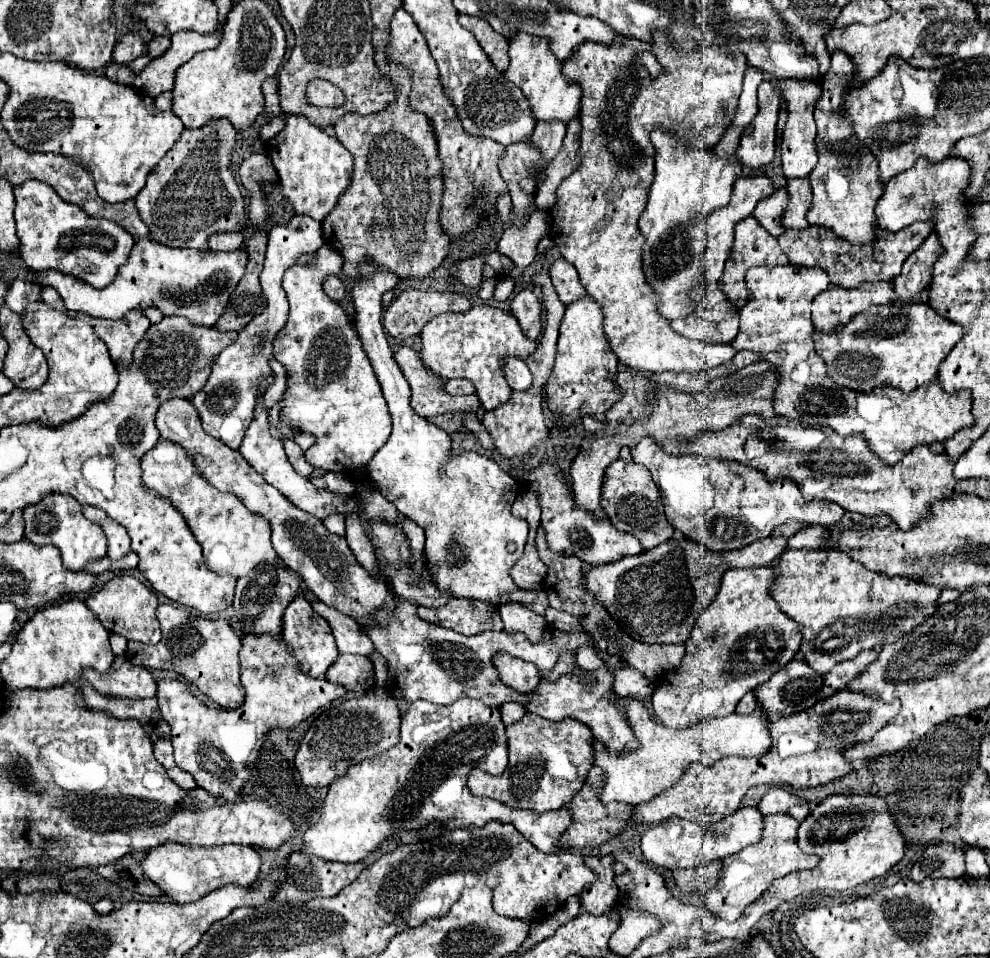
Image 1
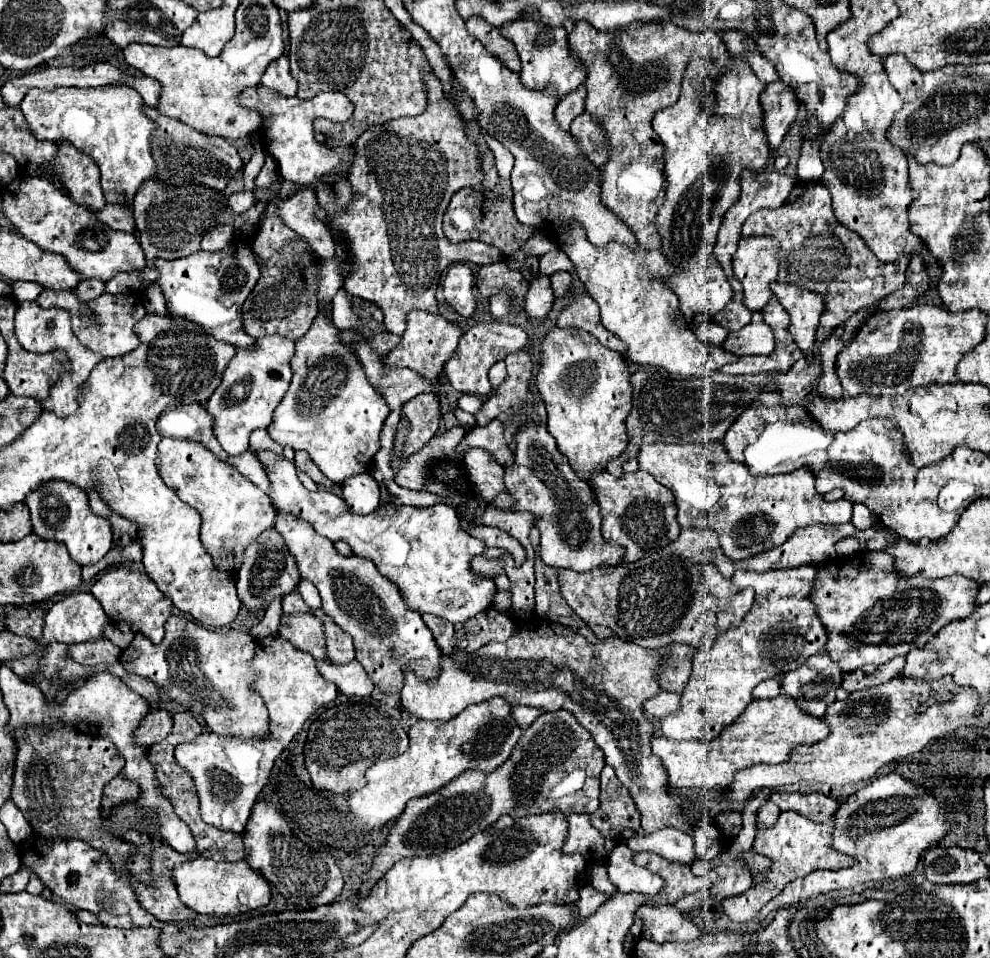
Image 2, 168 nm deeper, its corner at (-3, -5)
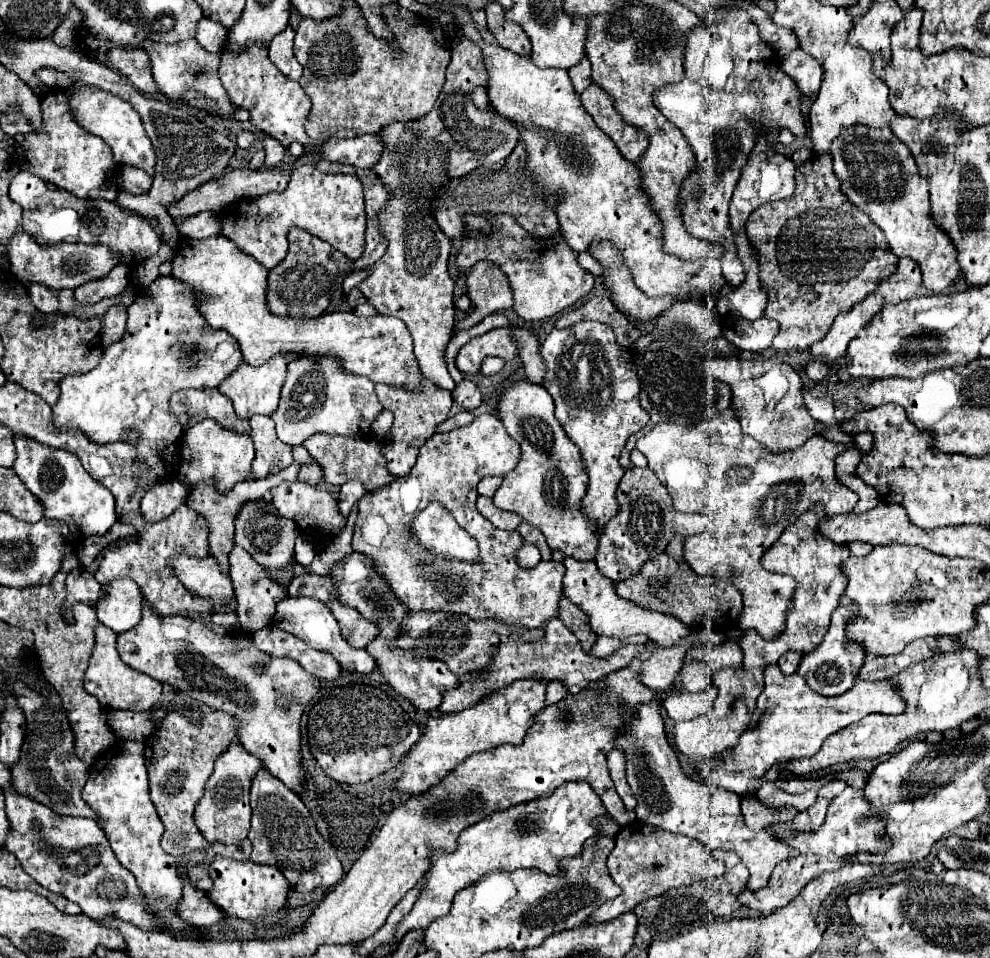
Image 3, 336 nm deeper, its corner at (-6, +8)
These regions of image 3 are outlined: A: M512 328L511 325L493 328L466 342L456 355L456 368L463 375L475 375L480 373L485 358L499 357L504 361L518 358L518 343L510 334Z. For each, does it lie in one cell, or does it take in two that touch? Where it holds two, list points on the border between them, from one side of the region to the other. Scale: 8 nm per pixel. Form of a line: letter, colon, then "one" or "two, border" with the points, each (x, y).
A: one

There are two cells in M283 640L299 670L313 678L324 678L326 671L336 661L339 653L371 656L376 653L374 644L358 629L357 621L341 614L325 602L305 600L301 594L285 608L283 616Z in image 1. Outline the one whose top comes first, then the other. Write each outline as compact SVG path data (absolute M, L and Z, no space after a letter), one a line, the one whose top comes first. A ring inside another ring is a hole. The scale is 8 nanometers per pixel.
M301 594L296 596L295 600L285 608L283 616L283 640L287 643L287 649L291 653L292 658L297 660L299 670L304 674L313 678L324 678L326 671L336 661L336 657L339 655L338 647L333 636L333 632L328 625L328 621L320 616L313 609L311 601L305 600Z
M315 599L312 602L313 609L328 621L333 632L339 653L371 656L376 653L374 644L366 634L358 629L357 621L341 614L335 608L327 606L325 602Z

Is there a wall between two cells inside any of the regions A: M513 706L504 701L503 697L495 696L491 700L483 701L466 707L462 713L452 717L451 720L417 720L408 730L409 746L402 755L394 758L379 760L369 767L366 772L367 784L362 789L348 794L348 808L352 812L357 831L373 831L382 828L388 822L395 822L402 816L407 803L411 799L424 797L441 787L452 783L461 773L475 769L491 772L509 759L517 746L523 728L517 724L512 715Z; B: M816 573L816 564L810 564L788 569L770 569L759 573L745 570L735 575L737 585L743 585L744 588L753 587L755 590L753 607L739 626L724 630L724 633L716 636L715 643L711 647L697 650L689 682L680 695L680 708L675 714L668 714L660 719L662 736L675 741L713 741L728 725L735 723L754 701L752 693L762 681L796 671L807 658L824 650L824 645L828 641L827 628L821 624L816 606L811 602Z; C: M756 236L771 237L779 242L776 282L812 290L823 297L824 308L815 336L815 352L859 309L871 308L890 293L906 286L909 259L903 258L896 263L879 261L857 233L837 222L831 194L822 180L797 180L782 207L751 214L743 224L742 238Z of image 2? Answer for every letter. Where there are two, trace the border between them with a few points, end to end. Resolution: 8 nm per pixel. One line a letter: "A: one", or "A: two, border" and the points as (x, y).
A: one
B: one
C: one

